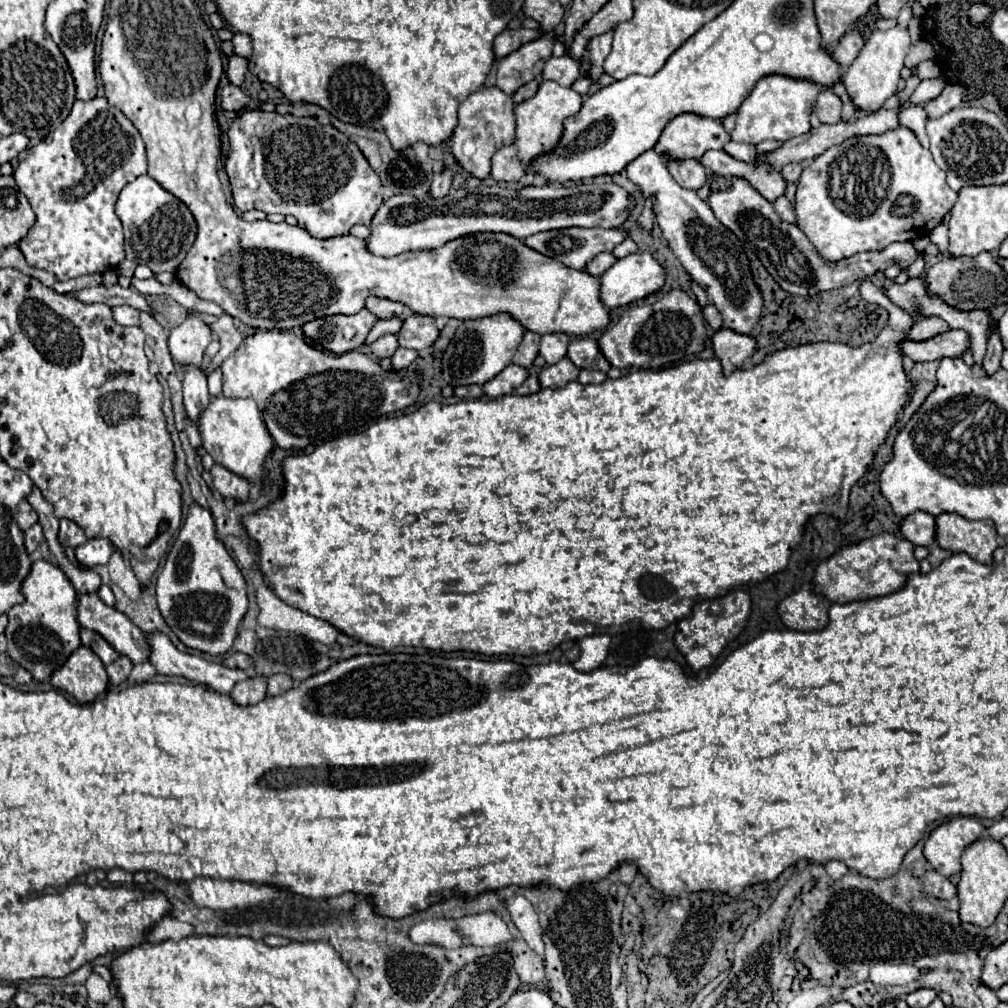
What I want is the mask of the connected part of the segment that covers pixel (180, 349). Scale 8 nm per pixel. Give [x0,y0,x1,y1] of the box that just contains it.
[169,314,213,366]

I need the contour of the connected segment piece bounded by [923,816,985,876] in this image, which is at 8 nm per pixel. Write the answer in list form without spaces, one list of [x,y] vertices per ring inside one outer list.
[[[971,816],[953,818],[937,826],[925,842],[925,858],[943,876],[961,872],[961,854],[967,846],[977,842],[985,832],[985,826]]]

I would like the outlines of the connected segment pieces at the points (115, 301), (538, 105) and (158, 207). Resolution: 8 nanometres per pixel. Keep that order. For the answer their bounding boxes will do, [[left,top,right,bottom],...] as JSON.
[[71,284,151,314],[515,82,583,164],[115,174,197,274]]

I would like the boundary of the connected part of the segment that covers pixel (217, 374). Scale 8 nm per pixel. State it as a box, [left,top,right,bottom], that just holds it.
[209,368,221,396]

